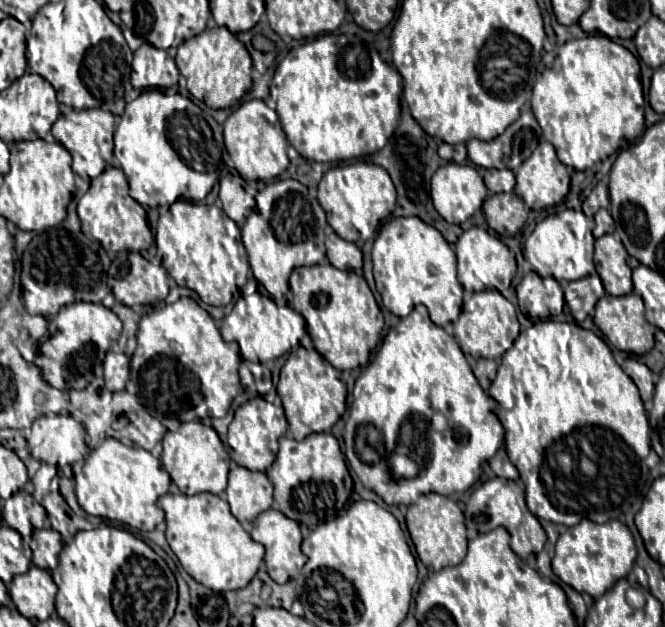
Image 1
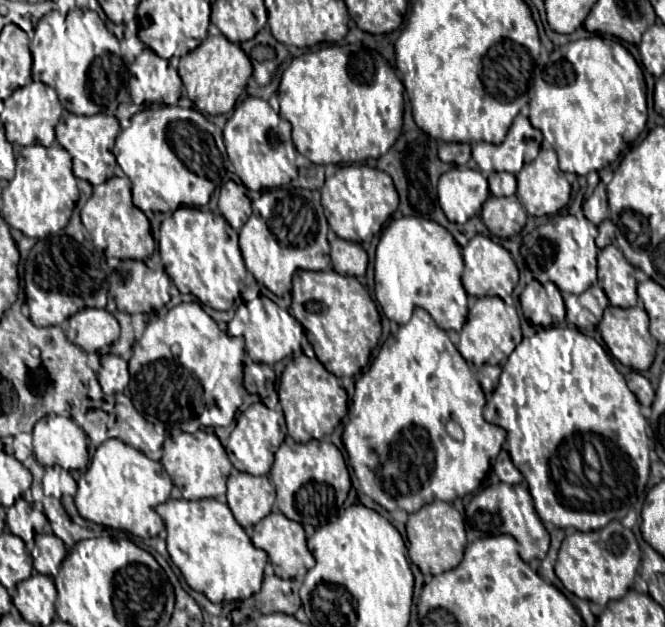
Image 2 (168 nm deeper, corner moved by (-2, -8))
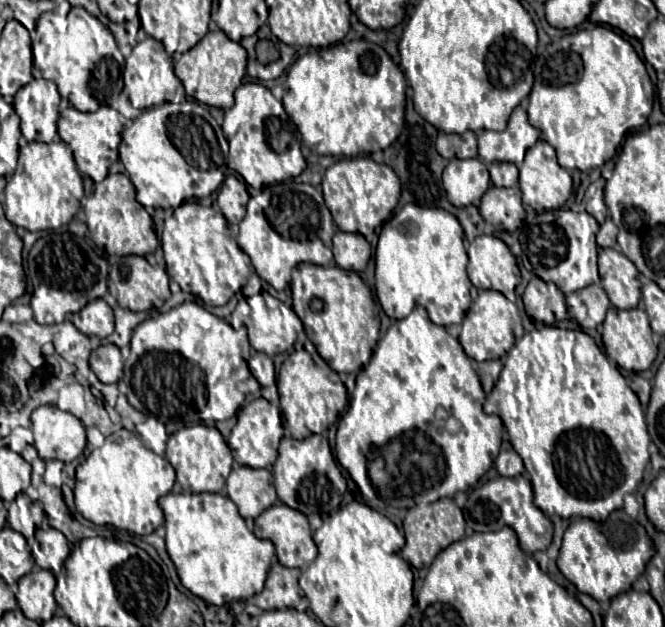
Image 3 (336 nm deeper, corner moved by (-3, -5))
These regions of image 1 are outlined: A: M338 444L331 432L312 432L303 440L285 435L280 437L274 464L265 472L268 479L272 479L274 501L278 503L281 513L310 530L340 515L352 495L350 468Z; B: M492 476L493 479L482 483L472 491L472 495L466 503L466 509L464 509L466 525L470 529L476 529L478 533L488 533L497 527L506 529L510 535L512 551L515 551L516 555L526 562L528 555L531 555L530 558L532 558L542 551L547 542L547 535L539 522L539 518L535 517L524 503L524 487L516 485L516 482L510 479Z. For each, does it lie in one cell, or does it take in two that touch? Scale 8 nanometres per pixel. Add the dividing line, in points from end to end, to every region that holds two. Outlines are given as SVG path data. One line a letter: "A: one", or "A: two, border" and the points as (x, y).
A: one
B: one

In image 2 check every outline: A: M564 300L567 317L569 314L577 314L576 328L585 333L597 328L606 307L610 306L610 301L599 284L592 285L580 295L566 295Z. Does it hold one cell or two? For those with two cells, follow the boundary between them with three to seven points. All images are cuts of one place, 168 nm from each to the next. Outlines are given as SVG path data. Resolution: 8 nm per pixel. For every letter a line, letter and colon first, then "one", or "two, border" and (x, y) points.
A: one

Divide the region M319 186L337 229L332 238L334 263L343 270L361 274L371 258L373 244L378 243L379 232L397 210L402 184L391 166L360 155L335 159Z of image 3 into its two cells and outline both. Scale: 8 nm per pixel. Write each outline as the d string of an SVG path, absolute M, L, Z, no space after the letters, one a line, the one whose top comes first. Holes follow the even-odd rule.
M368 155L335 159L333 165L327 168L319 186L336 229L347 233L359 233L372 246L378 243L383 225L397 210L402 192L402 184L393 168L375 162Z
M336 231L332 238L334 263L343 270L361 274L371 258L372 245L359 233Z

